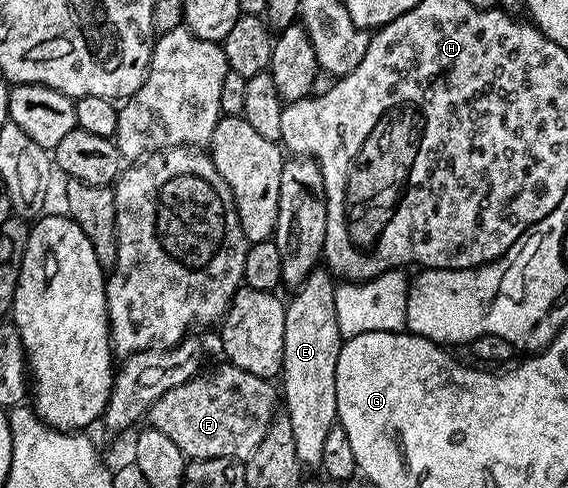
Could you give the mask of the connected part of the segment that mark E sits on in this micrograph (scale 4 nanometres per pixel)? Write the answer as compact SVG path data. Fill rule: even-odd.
M324 268L314 269L313 274L294 293L297 294L288 298L285 306L279 385L283 390L283 409L285 405L284 412L291 423L291 435L295 435L295 451L302 466L317 467L323 459L323 442L331 427L338 424L335 367L339 363L343 338L336 319L336 288Z

